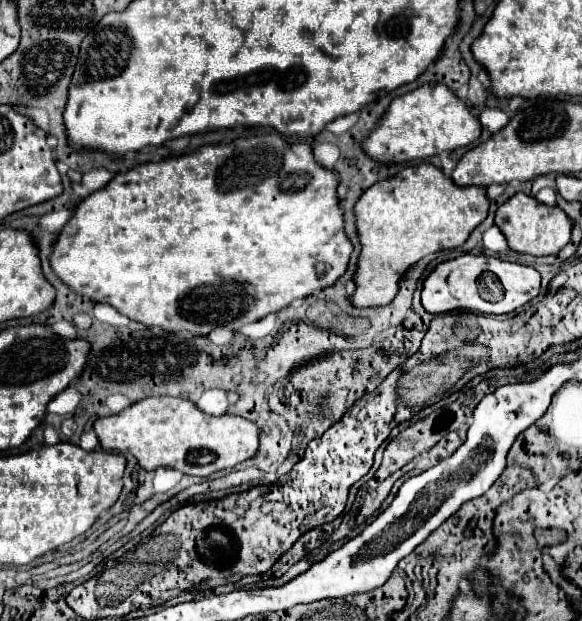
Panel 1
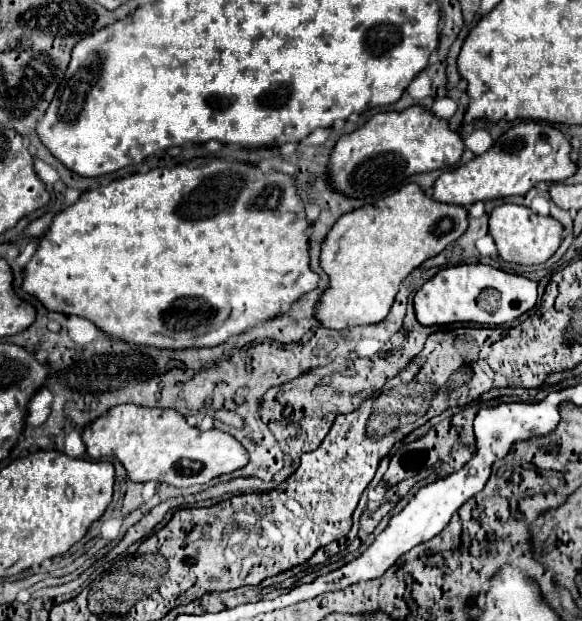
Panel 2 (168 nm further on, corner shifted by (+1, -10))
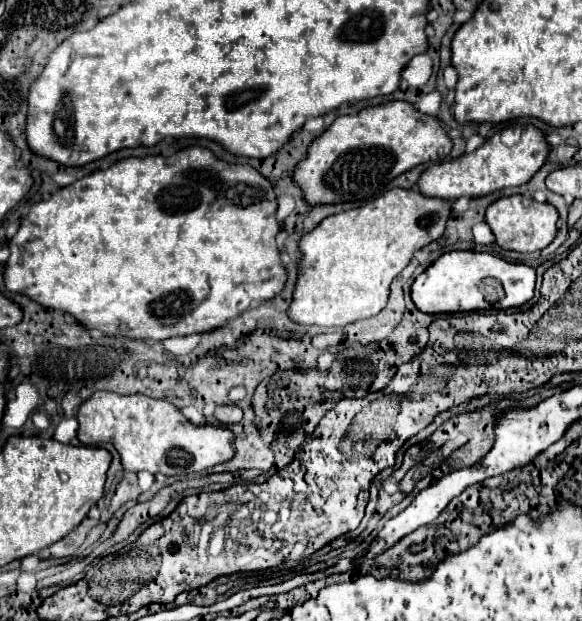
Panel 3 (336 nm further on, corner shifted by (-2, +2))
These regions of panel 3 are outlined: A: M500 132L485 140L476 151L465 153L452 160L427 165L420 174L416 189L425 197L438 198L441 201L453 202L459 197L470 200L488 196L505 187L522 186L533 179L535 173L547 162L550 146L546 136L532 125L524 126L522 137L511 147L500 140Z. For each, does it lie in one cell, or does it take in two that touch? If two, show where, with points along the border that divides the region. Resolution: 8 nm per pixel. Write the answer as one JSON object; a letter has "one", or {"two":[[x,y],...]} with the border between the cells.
{"A":"one"}

